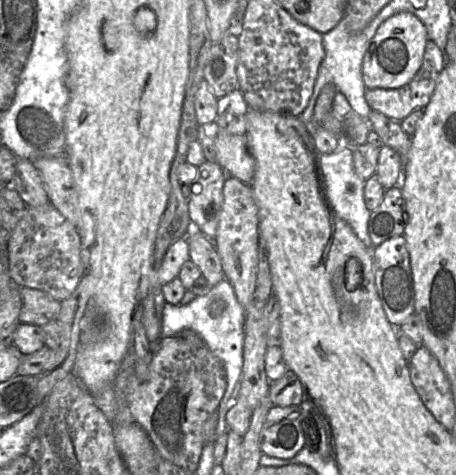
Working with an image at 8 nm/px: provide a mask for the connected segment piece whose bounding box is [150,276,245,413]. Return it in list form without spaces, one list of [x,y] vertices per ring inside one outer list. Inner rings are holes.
[[[224,276],[209,293],[195,297],[188,305],[164,304],[160,338],[150,342],[151,351],[156,351],[162,339],[173,337],[183,330],[191,330],[202,337],[211,352],[221,360],[226,371],[227,386],[217,408],[218,413],[219,410],[225,409],[230,401],[235,401],[238,395],[243,366],[244,323],[245,309],[238,302],[231,283]]]

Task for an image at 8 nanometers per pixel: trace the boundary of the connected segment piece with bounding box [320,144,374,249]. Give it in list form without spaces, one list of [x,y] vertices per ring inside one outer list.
[[[344,144],[332,153],[320,155],[320,165],[324,176],[325,189],[329,202],[336,214],[345,220],[357,237],[370,249],[373,249],[368,232],[371,211],[364,200],[365,180],[360,178],[354,169],[352,147]]]

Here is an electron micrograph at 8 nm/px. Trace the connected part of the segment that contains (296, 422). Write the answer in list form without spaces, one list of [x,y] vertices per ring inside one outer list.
[[[274,406],[268,412],[260,433],[262,454],[290,459],[305,446],[304,414],[298,406]]]

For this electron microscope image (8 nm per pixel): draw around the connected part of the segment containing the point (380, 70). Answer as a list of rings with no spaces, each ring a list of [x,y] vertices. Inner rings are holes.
[[[399,12],[385,20],[373,36],[362,61],[367,89],[397,89],[412,81],[420,69],[428,34],[422,21],[411,12]]]

